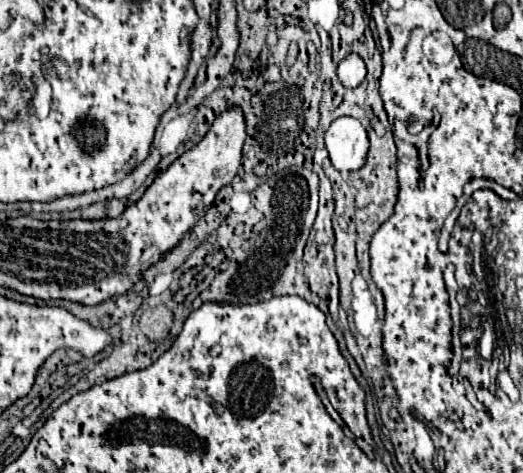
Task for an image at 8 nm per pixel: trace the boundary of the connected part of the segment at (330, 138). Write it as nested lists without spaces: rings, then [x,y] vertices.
[[[341,116],[331,122],[325,132],[325,148],[329,160],[339,172],[355,172],[365,166],[369,138],[365,126],[351,116]]]

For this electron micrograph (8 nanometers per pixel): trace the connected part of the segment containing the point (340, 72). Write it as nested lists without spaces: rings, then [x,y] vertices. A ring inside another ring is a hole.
[[[355,52],[347,54],[337,66],[337,76],[339,76],[341,84],[361,84],[365,80],[365,74],[367,74],[365,62]]]

